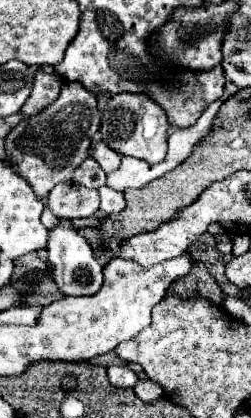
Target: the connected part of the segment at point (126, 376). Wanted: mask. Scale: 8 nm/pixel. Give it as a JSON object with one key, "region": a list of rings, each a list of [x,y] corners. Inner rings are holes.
{"region":[[[110,366],[108,378],[110,378],[110,384],[116,388],[134,388],[138,382],[138,374],[124,366]]]}

